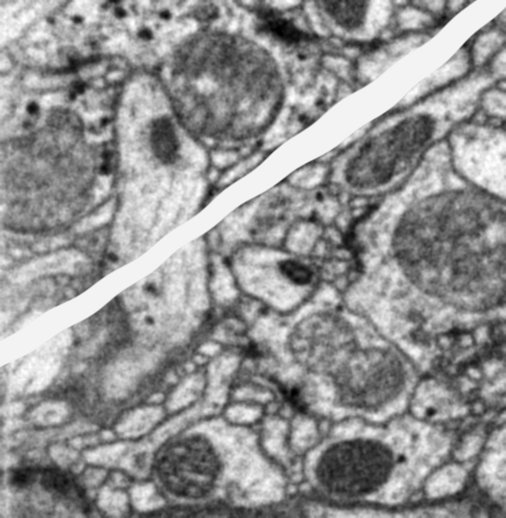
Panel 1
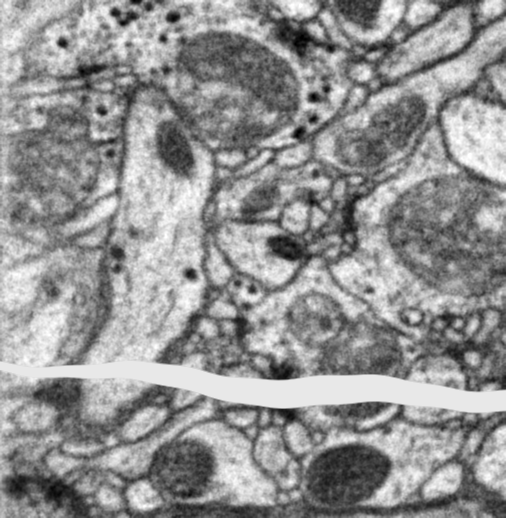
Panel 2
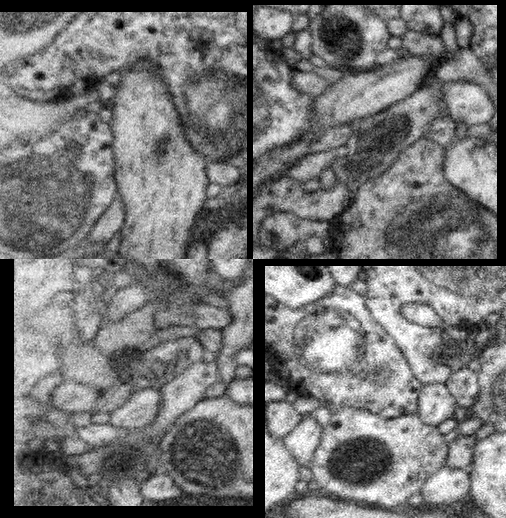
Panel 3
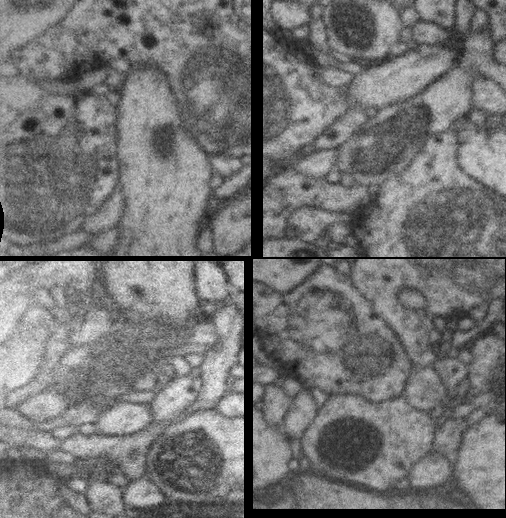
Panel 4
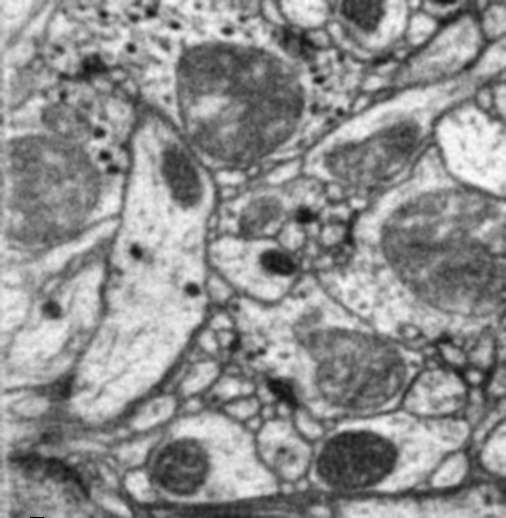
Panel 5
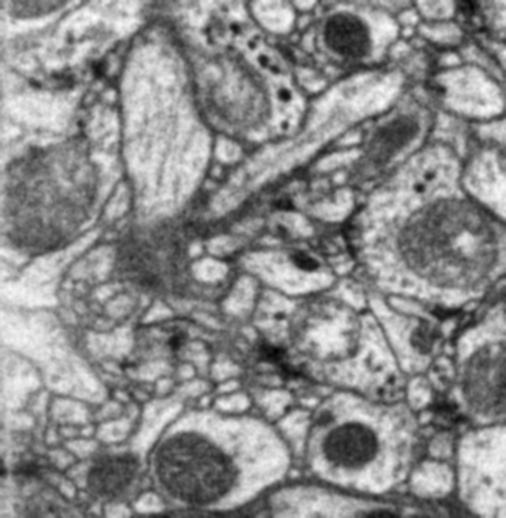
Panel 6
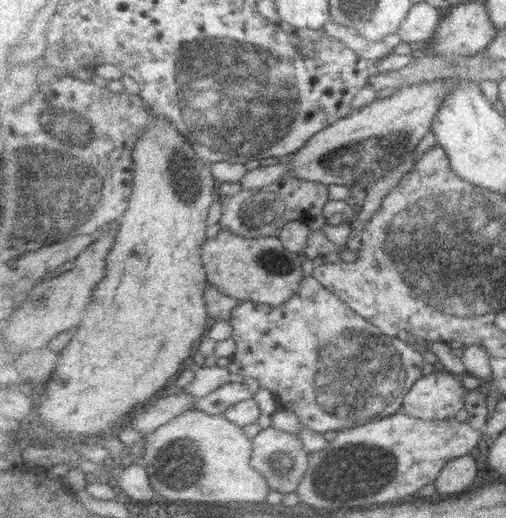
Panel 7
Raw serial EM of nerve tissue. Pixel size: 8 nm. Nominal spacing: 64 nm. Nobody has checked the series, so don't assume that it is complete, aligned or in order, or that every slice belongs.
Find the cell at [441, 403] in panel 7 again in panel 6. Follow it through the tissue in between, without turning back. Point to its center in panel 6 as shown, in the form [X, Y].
[417, 239]

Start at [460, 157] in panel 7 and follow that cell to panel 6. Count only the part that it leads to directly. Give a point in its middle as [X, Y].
[500, 185]

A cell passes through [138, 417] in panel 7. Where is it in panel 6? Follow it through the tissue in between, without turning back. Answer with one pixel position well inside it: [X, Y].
[111, 432]

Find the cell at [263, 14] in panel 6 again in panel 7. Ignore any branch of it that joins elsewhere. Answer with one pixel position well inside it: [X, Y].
[304, 9]

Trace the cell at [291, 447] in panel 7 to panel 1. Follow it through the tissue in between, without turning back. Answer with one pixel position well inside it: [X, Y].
[276, 428]

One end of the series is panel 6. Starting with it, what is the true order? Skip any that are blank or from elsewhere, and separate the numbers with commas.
6, 3, 4, 1, 2, 5, 7

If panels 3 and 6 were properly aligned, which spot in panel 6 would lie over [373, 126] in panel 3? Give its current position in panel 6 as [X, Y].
[386, 123]

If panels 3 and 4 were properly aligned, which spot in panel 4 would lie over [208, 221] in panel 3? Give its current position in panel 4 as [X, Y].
[213, 211]

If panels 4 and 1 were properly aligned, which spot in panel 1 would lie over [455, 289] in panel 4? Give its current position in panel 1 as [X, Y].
[458, 304]

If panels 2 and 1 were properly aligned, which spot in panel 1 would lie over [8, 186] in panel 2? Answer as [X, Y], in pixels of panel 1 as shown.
[3, 198]

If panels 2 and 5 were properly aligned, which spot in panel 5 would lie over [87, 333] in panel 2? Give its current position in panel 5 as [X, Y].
[86, 345]

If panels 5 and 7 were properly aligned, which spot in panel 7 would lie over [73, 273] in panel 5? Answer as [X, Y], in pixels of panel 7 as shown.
[69, 270]

